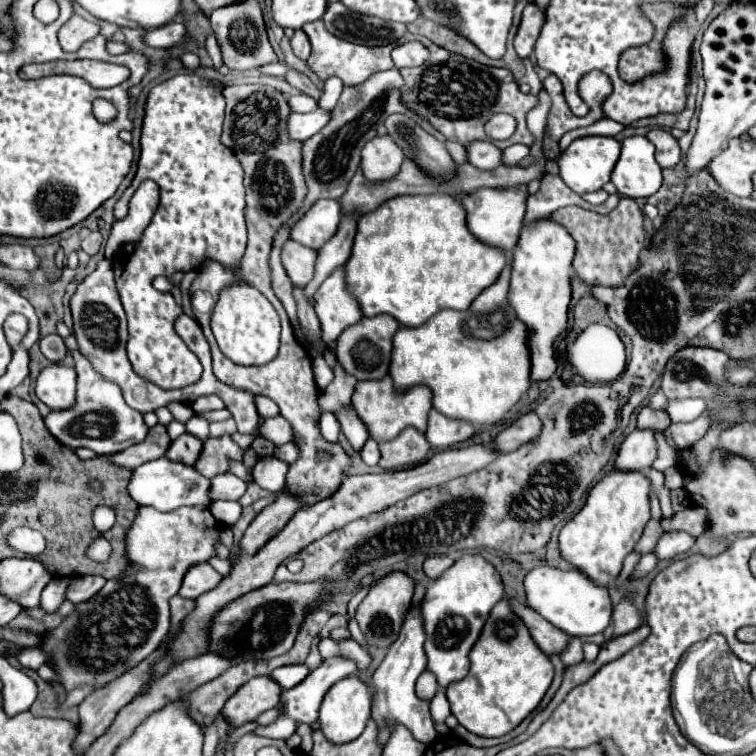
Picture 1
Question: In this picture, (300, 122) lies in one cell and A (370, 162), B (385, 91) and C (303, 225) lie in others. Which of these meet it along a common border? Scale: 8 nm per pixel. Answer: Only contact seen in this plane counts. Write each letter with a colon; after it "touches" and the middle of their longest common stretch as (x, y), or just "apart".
A: apart
B: touches (319, 130)
C: apart

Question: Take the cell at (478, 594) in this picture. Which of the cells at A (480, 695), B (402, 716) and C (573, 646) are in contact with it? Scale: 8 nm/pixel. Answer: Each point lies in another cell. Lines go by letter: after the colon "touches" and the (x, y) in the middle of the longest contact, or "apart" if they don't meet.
A: touches (474, 644)
B: touches (425, 636)
C: apart

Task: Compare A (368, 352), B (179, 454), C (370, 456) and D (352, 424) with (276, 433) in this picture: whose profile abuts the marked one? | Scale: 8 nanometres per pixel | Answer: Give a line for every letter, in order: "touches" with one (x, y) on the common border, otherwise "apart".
A: apart
B: apart
C: apart
D: apart

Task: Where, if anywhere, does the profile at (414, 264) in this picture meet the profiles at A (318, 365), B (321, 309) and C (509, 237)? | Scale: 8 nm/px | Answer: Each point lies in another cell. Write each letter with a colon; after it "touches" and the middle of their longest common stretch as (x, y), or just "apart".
A: apart
B: touches (351, 293)
C: touches (475, 236)

